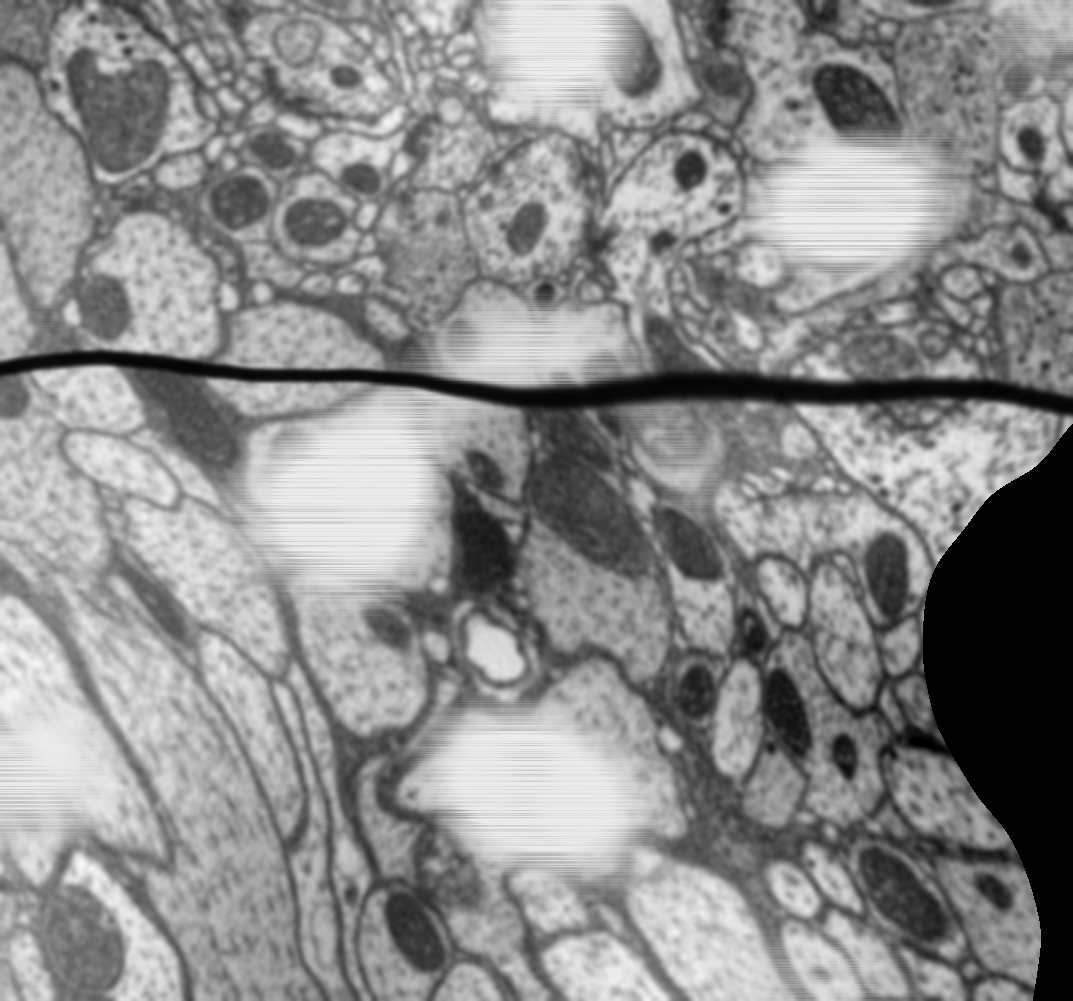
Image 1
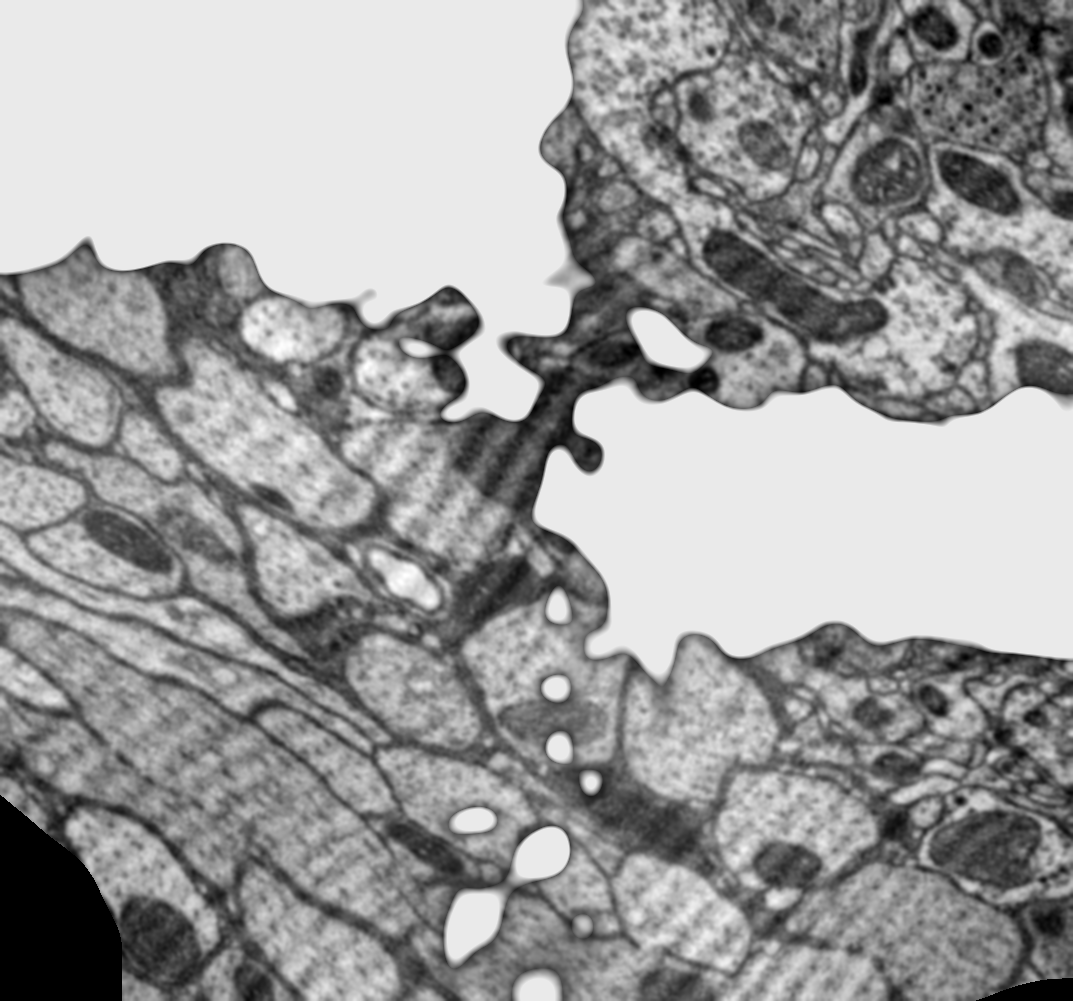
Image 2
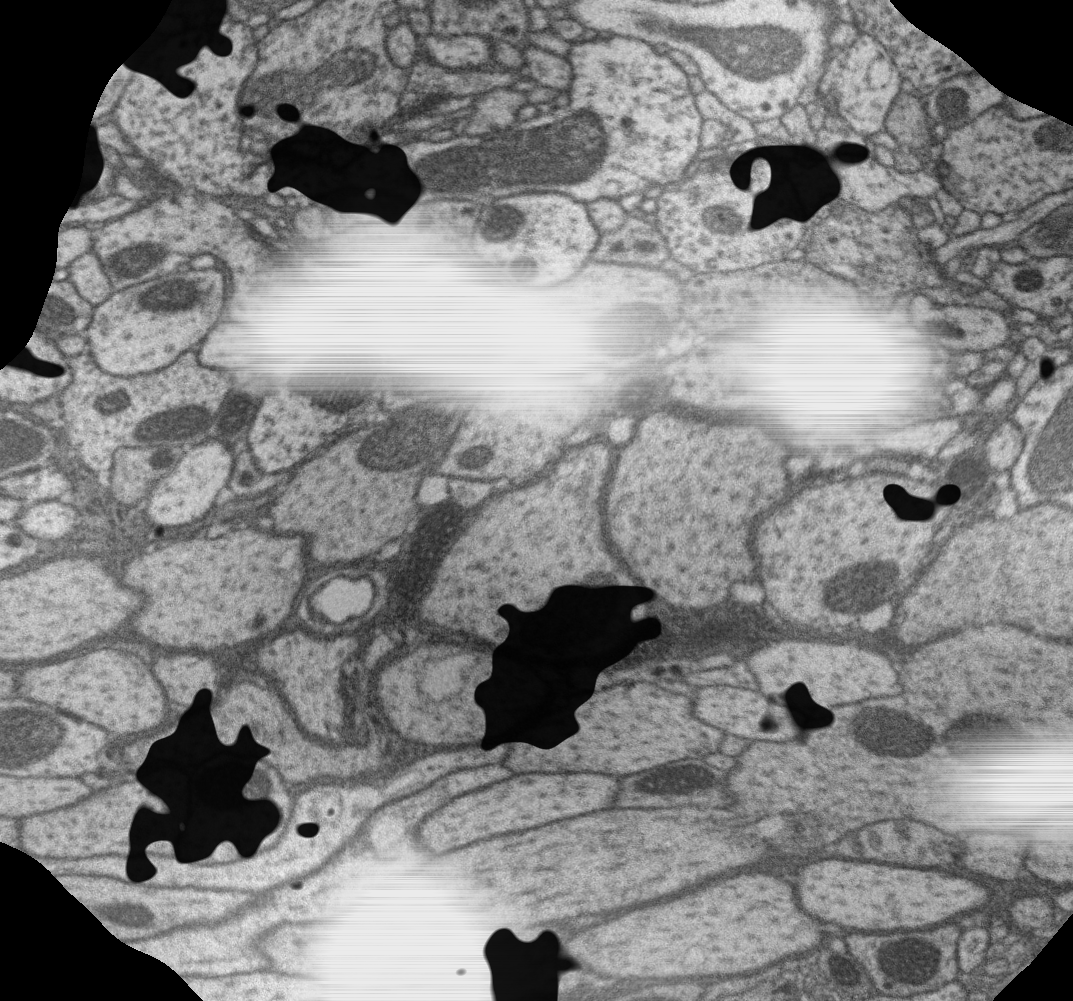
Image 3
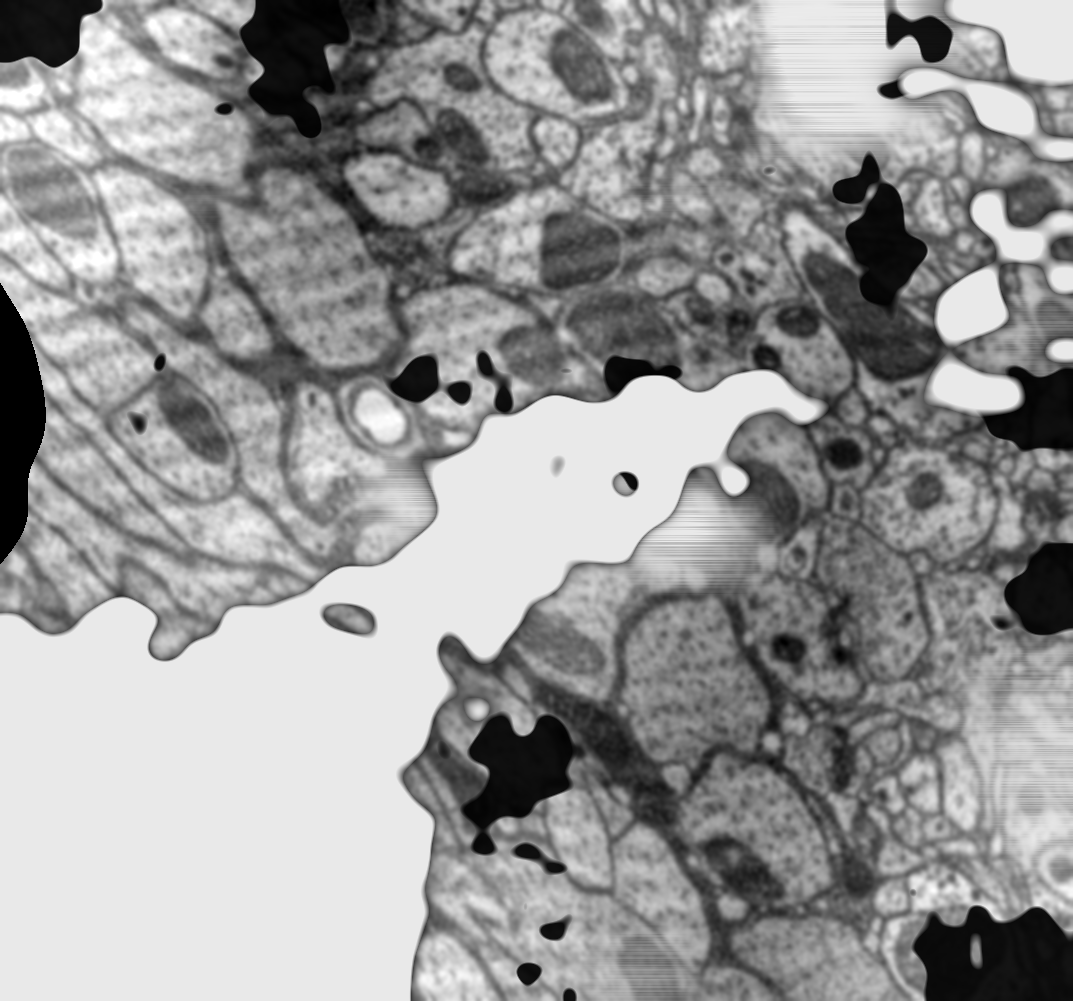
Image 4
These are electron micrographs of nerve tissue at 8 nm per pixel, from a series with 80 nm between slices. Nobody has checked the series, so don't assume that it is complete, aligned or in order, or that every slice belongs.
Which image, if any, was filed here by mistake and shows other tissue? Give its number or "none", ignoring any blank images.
none

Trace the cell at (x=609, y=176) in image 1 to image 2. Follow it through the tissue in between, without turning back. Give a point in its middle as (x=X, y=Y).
(x=973, y=379)

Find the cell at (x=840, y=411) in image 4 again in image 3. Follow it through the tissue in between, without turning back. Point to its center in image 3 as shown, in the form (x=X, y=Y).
(x=608, y=214)

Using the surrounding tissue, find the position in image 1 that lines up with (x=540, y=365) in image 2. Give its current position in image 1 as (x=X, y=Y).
(x=640, y=476)

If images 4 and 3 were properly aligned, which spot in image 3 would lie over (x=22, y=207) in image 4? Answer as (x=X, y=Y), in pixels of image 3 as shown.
(x=15, y=769)

